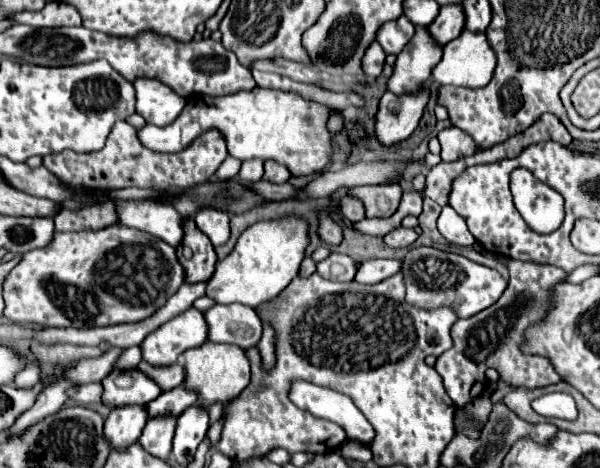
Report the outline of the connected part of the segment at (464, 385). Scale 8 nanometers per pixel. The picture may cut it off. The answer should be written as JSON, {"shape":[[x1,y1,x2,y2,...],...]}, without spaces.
{"shape":[[499,258,499,260,505,262,511,272,507,292,487,310,467,320,459,320,451,332,453,348,443,352,435,364,435,370,441,374,445,382,445,390,449,398,459,408,481,396,483,376,487,368,495,368,505,384,525,386,525,388,541,388,563,380,547,358,525,354,521,350,521,342,525,340,525,330,529,326,539,324,541,320,547,318,549,310,553,308,553,290,557,284,565,282,567,272,553,266,537,268,537,264,521,264,509,258]]}

